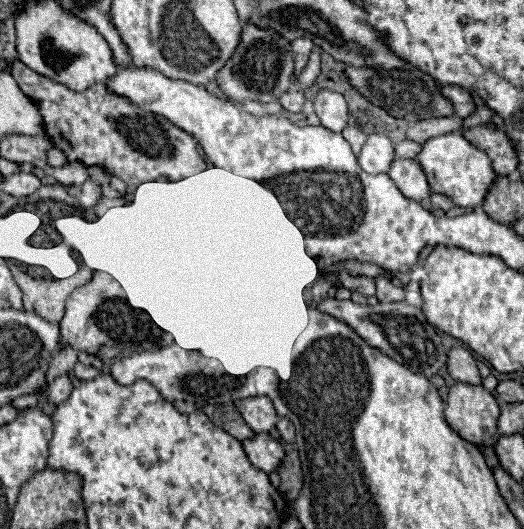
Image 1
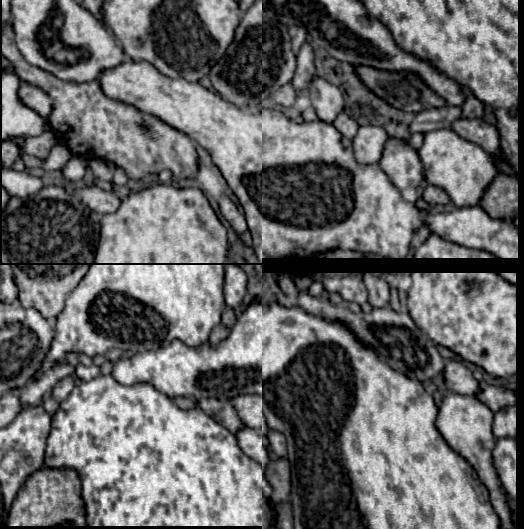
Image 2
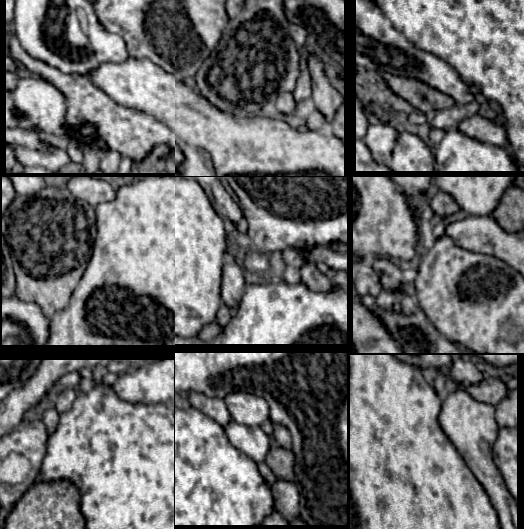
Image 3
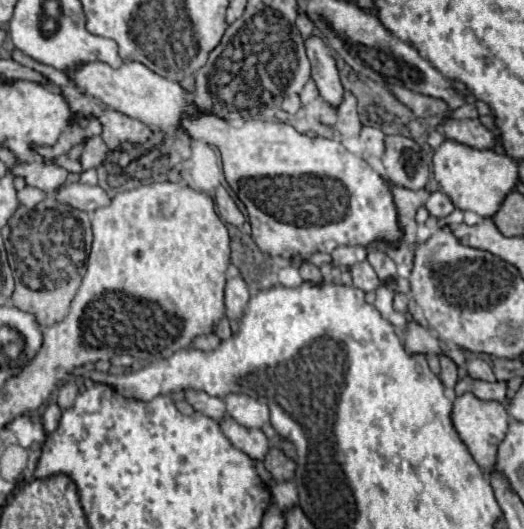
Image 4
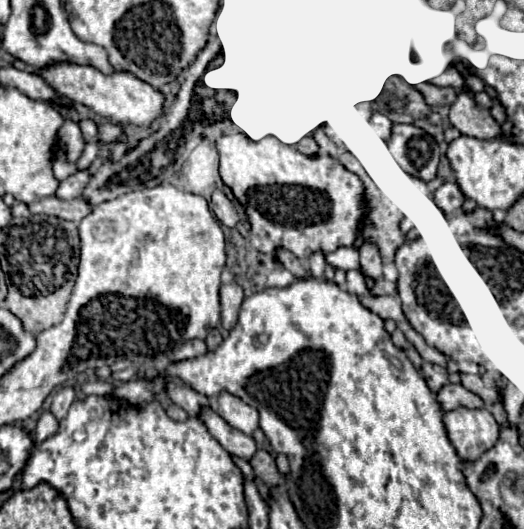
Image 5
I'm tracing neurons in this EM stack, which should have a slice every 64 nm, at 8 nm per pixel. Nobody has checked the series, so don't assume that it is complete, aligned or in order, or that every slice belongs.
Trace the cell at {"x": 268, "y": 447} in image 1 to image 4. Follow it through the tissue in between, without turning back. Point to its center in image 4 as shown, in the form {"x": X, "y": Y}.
{"x": 253, "y": 442}

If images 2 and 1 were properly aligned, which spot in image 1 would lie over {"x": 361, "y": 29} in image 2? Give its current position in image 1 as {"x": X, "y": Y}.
{"x": 367, "y": 36}

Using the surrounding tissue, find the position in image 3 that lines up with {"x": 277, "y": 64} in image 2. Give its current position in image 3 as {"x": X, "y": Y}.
{"x": 277, "y": 70}

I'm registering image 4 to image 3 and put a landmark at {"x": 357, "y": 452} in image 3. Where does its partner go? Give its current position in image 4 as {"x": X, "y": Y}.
{"x": 365, "y": 450}

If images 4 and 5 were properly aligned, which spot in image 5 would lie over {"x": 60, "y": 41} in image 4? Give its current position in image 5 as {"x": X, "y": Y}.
{"x": 50, "y": 48}

